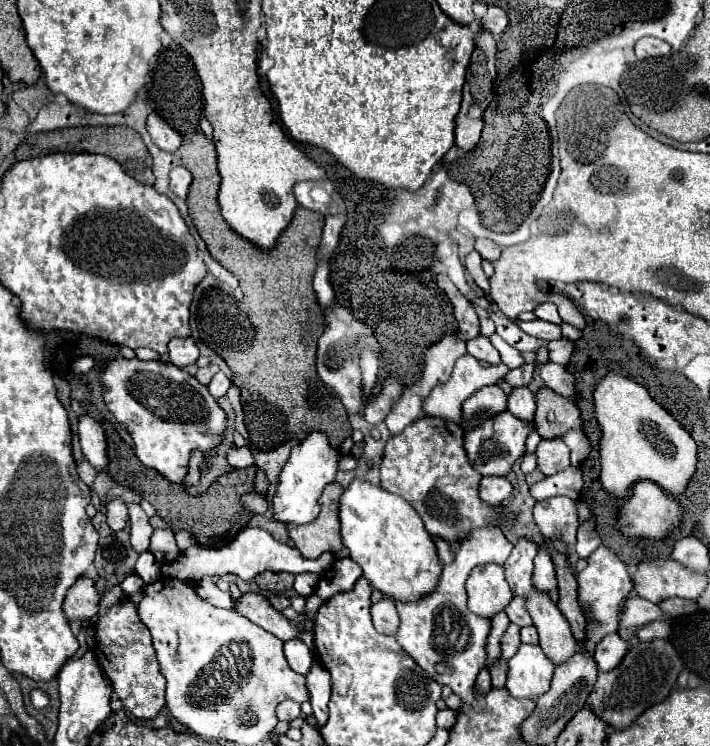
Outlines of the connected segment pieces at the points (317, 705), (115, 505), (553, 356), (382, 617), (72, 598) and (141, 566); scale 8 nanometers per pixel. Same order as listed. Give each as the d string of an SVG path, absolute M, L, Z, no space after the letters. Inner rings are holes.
M312 658L310 672L304 676L306 688L310 692L310 704L314 710L314 716L320 726L324 726L328 718L328 702L330 702L330 672L322 668L318 658Z
M120 498L110 500L108 506L106 506L106 518L108 518L108 526L114 532L122 530L128 524L128 506L126 506L126 502L120 500Z
M560 338L554 342L548 342L548 350L550 350L550 360L554 360L558 364L568 364L570 354L572 354L572 342Z
M384 598L384 600L380 600L378 604L374 604L370 612L372 612L374 628L376 628L380 634L394 636L394 634L398 632L400 620L398 620L398 614L396 614L394 602L392 602L390 598Z
M80 576L66 592L62 608L68 620L88 620L98 612L98 604L100 596L94 588L94 580Z
M148 550L140 554L136 562L136 574L144 580L144 584L156 582L160 578L160 564L154 560L154 556Z

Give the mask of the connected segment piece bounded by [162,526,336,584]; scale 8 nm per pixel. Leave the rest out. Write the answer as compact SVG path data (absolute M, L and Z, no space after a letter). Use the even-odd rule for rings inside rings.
M242 528L242 532L236 534L236 538L222 548L206 550L206 546L190 546L186 552L182 552L174 562L162 566L162 574L172 574L172 578L178 578L182 582L196 584L198 580L206 576L224 576L224 574L236 574L242 580L252 580L254 576L274 570L274 572L292 572L292 574L302 574L302 572L312 572L312 574L322 574L334 564L336 556L332 552L326 552L314 560L302 558L298 550L294 550L288 544L276 542L264 528Z

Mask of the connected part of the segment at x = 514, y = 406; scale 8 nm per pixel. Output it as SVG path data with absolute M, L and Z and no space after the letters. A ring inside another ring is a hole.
M526 386L514 388L512 396L508 398L508 412L524 422L534 422L534 412L536 412L534 394Z

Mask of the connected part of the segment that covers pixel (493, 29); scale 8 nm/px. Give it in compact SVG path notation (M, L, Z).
M488 6L488 12L480 18L480 28L490 30L490 34L502 34L506 26L508 26L506 12L498 6Z

